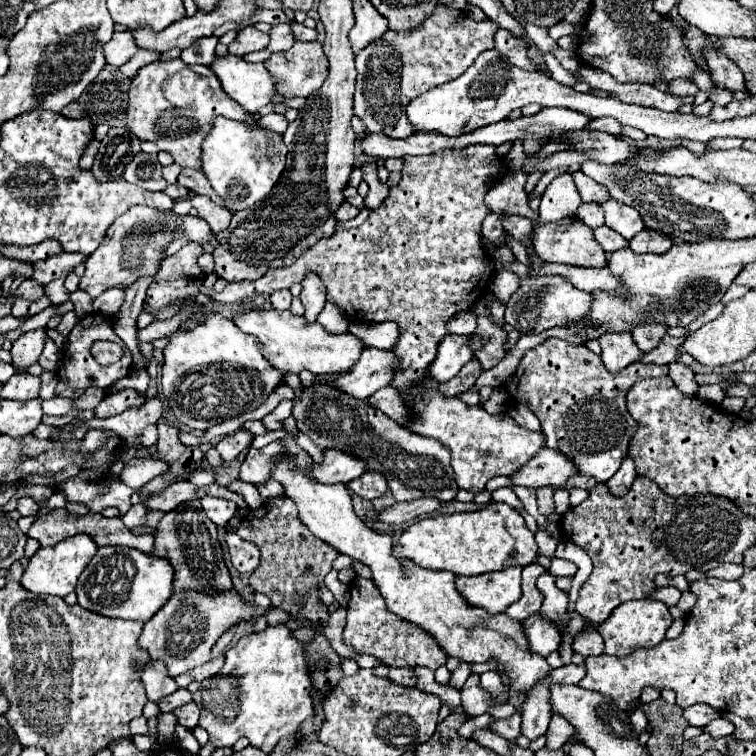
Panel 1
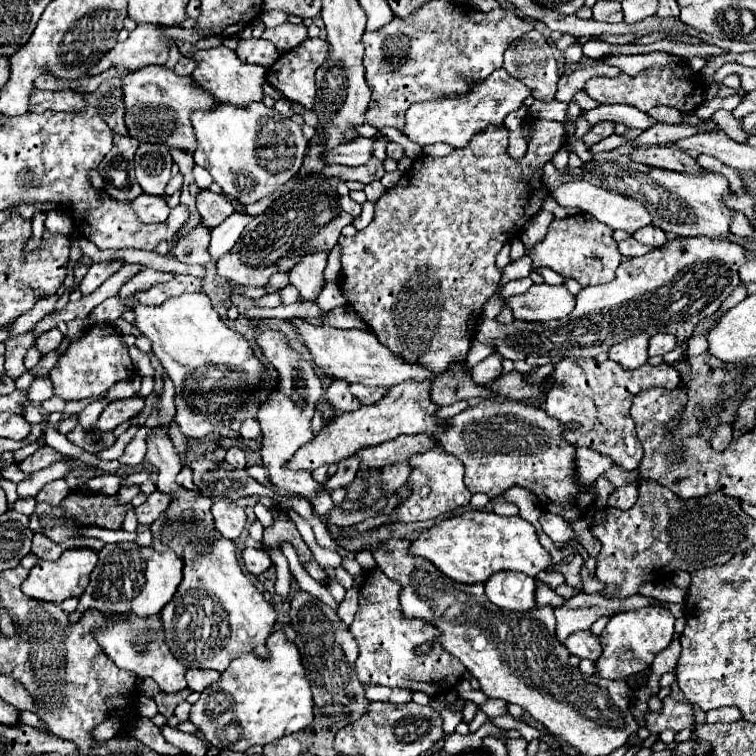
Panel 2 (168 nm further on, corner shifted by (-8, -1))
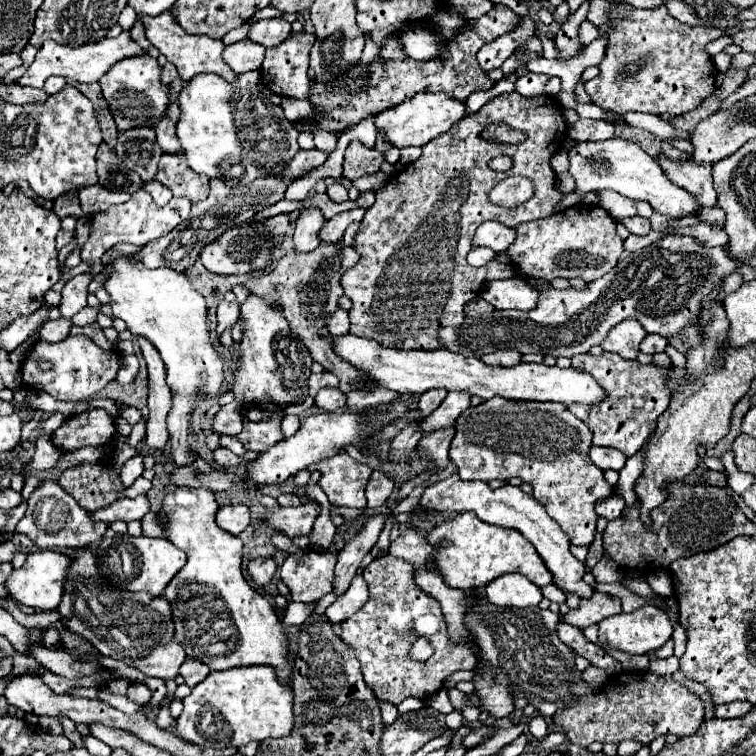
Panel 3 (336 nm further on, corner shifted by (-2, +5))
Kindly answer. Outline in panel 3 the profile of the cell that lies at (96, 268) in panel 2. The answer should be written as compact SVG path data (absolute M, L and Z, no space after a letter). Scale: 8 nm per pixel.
M86 273L72 277L66 287L62 289L62 301L58 305L58 311L62 317L74 317L80 309L86 307L86 287L90 285L90 279Z

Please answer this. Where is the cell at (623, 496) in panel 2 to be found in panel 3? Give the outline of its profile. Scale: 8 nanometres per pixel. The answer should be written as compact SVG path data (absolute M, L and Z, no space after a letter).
M618 495L608 497L608 499L602 499L602 501L596 503L596 513L600 517L608 519L608 521L618 519L622 515L622 511L624 511L624 503L622 503L622 499Z

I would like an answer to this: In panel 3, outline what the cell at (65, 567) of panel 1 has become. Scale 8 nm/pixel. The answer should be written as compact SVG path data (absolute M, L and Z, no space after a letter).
M36 551L30 553L26 563L20 569L14 569L12 575L6 579L6 591L10 599L20 605L34 607L40 611L54 611L62 599L66 569L70 567L70 559L58 551Z

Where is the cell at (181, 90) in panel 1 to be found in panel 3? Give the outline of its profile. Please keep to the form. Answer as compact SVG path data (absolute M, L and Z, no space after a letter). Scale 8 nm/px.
M126 57L126 61L114 63L100 79L102 95L116 121L118 131L126 131L138 125L154 125L168 109L168 87L160 85L160 65L154 57Z

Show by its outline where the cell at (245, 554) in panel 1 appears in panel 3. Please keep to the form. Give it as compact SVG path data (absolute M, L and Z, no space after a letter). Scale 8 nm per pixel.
M258 557L258 559L250 561L248 571L250 571L250 575L252 575L252 579L254 579L256 585L266 587L270 583L270 579L274 577L276 563L274 563L272 557Z

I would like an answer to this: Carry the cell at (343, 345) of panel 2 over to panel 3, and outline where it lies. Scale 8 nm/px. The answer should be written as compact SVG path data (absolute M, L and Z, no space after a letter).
M340 335L332 337L334 351L344 361L352 363L356 369L370 373L378 385L388 387L392 391L402 393L424 393L430 389L446 389L446 391L468 391L482 399L504 397L514 401L554 401L562 405L584 403L596 405L606 399L606 389L602 389L594 377L580 369L560 369L548 367L544 363L522 363L516 367L490 367L484 365L478 357L462 357L458 353L450 353L448 349L434 351L402 351L388 349L378 345L374 339L364 339L356 335Z

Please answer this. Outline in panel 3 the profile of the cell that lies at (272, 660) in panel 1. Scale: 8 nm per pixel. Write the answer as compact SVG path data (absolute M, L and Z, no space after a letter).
M268 665L214 671L182 703L184 711L176 719L176 733L202 747L242 747L250 741L260 743L268 737L286 737L294 727L292 689L278 685L274 669Z

